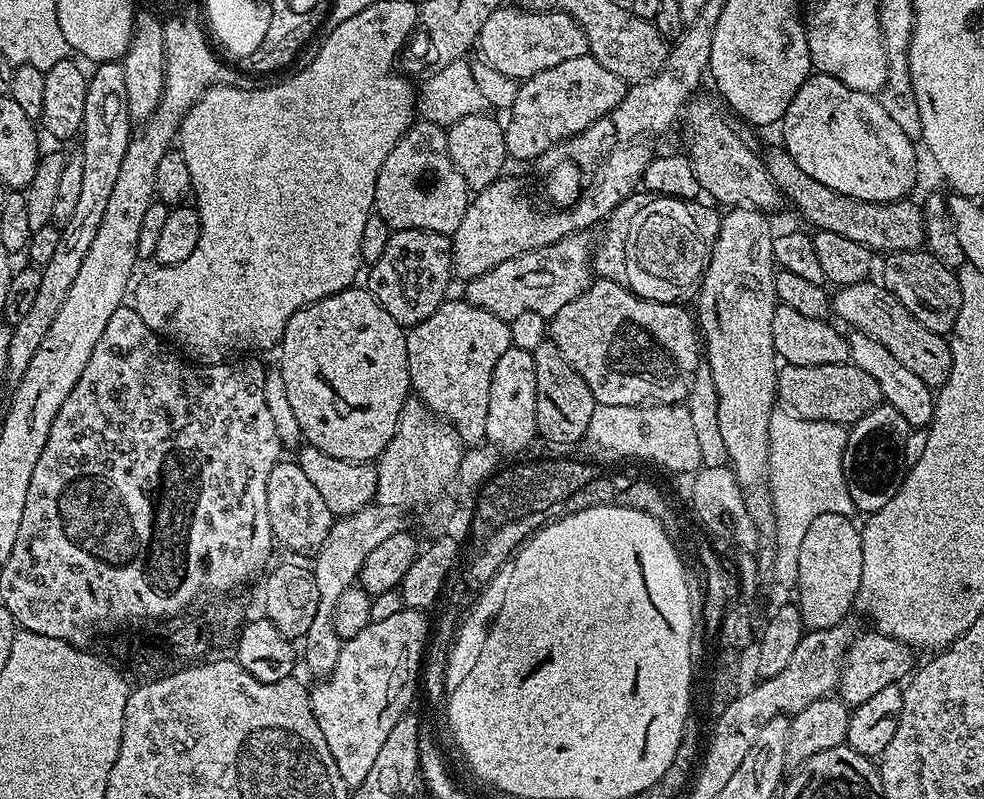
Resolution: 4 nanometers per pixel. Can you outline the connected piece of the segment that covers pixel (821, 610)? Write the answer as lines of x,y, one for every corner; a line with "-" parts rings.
818,514
806,526
806,535
798,550
798,578
794,589
805,629
841,624
848,618
852,603
857,603
862,582
862,542
860,528
852,522
842,514

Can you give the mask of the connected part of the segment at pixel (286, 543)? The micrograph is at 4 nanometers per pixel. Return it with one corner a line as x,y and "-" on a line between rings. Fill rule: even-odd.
281,458
274,470
270,470
270,479
266,482
266,510
270,510
272,539
279,547
281,544
292,552
315,554
328,541
334,523
330,506
326,506
322,494
318,494
295,459

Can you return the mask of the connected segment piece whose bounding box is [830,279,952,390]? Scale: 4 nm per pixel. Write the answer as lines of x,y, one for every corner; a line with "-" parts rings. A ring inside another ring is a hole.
866,279
861,284
837,287
836,296
834,292
830,300
830,308
834,316
836,312
835,319
845,320
849,324
847,326
849,329
882,342
882,346
886,346
886,350
890,350
890,354
894,354
894,358
898,358
898,362
906,366
906,370
918,374
918,378
922,378
922,382
926,382
929,388
938,390
944,385
946,378
950,378
951,343
941,333
926,330
926,326
922,326
922,322
918,322
918,318
914,318
910,310
906,310
906,306
902,306
898,298
894,298
894,294
890,294
883,283
872,283
871,279

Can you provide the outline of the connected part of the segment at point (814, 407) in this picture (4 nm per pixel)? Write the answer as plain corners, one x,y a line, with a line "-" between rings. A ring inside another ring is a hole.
845,362
830,366
784,364
776,377
776,394
787,411
806,420
829,420
851,426
883,401
884,395
874,378
857,364

